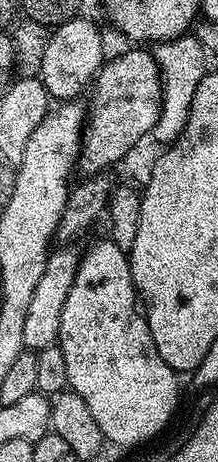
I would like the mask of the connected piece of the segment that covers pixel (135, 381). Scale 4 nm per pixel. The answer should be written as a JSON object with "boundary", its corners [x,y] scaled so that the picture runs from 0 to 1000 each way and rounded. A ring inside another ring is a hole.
{"boundary":[[[500,517],[450,522],[390,550],[372,550],[358,584],[339,597],[330,621],[312,630],[312,647],[294,647],[294,673],[275,682],[275,716],[266,719],[261,747],[294,760],[294,786],[312,792],[312,835],[385,872],[404,872],[404,890],[422,890],[440,918],[459,924],[472,948],[523,963],[651,963],[688,955],[798,903],[798,883],[817,877],[817,823],[821,810],[752,777],[734,777],[734,760],[716,760],[716,742],[697,742],[697,716],[679,708],[656,671],[642,667],[642,645],[615,623],[596,561],[583,541],[532,535],[532,526]]]}

